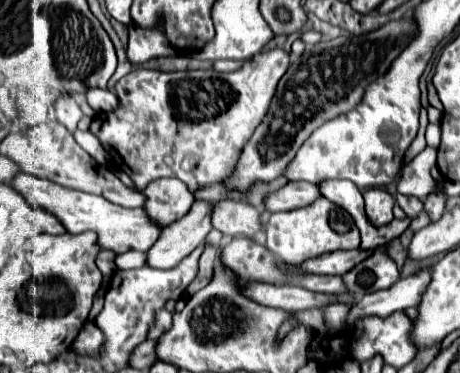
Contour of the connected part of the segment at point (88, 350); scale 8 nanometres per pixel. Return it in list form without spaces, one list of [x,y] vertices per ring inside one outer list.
[[[86,323],[78,337],[74,339],[74,349],[84,355],[98,355],[102,345],[102,331],[94,323]]]

